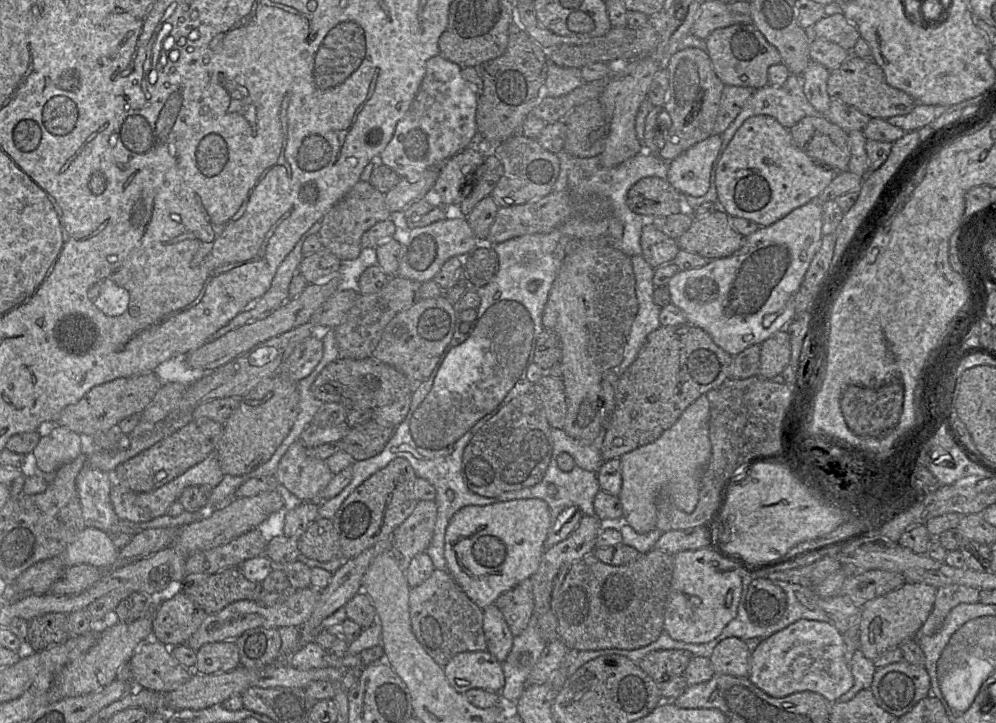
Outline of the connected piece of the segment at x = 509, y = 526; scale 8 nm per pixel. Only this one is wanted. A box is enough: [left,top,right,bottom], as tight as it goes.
[444,498,551,609]

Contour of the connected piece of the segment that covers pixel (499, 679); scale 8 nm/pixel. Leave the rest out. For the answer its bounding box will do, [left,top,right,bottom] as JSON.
[443,650,505,694]

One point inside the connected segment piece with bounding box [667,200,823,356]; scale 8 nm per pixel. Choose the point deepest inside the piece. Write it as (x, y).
(740, 300)

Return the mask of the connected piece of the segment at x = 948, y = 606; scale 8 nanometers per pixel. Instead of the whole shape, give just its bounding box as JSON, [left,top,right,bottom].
[914,584,980,642]

